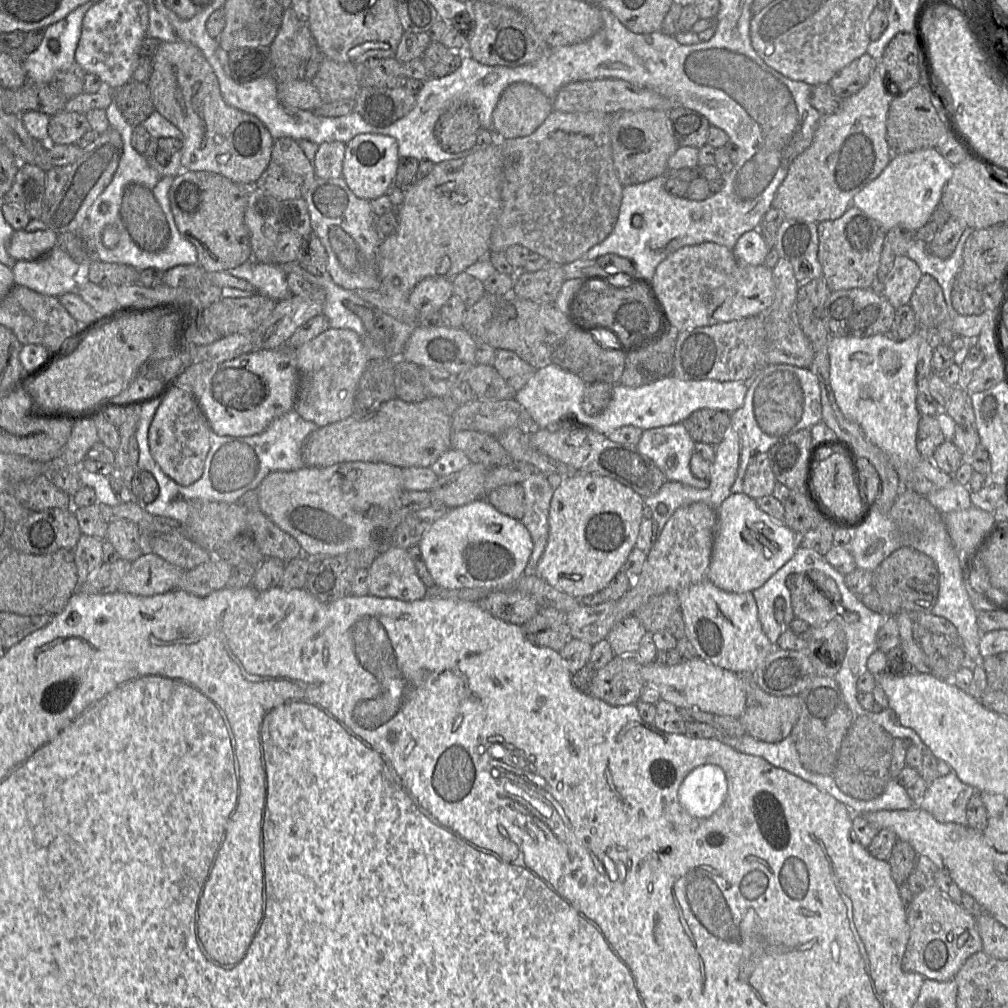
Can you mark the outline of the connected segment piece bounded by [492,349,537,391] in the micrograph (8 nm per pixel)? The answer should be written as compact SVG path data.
M496 349L492 366L515 391L524 387L537 371L515 352L506 349Z

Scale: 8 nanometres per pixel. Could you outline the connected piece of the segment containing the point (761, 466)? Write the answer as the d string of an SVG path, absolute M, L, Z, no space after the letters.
M767 452L754 454L743 479L743 493L754 500L771 495L776 484Z

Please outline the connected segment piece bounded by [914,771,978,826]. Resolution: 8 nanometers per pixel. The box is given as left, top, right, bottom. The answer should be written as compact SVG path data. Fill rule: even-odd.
M951 771L945 776L938 776L927 787L923 798L914 804L938 822L967 826L966 807L975 793L978 793L975 788L961 782Z

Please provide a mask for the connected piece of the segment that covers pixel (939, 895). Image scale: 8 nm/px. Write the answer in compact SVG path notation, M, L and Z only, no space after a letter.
M928 886L914 895L906 908L909 938L902 958L902 969L915 972L926 979L948 981L956 977L965 961L974 953L982 951L976 918L962 905L953 902L936 886Z

